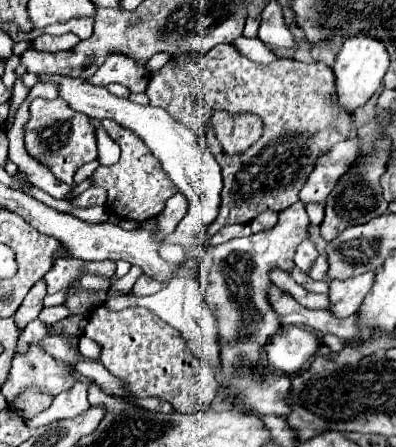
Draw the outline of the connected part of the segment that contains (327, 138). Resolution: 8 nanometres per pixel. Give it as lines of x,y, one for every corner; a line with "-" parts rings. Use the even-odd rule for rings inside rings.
223,44
217,46
215,50
207,54
187,54
187,56
175,56
171,58
157,74
151,76
147,96
153,106
159,106
169,112
171,96
173,94
201,94
201,100
209,104
211,110
219,112
225,110
231,116
239,112
251,112
257,114
263,120
263,136
245,152
239,156
227,156
223,152
223,146
213,134
211,122
205,124
205,140
207,140
207,150
215,156
217,164
221,166
223,172
223,190
221,190
221,206
219,206
219,216
203,230
199,236
201,244
207,246
211,236
217,234
223,226
229,224
247,224
251,222
257,214
265,210
281,212
295,204
299,200
299,190
303,182
307,180
307,174
311,172
311,166
315,164
315,158
319,154
325,154
333,144
349,138
351,134
351,114
339,110
335,102
335,80
333,80
333,70
325,66
323,62
313,62
313,64
301,64
289,58
277,60
269,66
261,66
239,54
239,50
233,44

